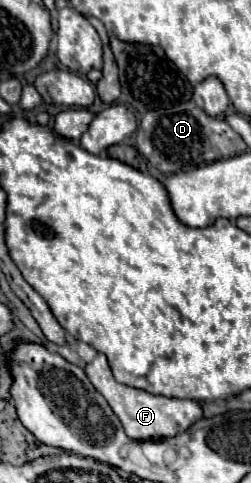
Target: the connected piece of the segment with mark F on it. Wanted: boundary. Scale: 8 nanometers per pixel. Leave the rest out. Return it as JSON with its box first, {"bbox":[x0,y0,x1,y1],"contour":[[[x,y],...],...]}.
{"bbox":[86,354,204,440],"contour":[[[98,354],[86,368],[86,374],[94,388],[106,398],[114,414],[120,418],[126,434],[134,440],[160,440],[160,438],[170,438],[176,434],[186,432],[196,420],[204,416],[202,406],[196,400],[180,400],[180,398],[166,398],[166,396],[154,396],[146,390],[138,390],[126,384],[116,382],[108,360],[104,354]]]}

